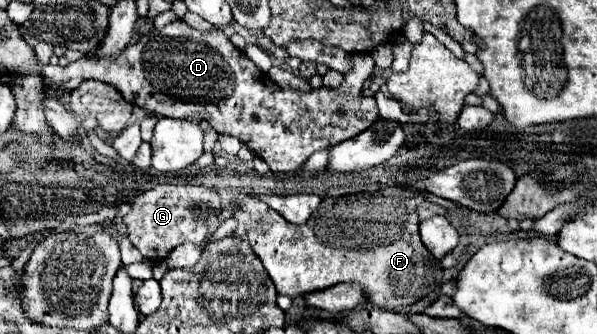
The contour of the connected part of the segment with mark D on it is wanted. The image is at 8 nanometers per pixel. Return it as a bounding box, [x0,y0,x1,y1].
[38,20,378,172]

